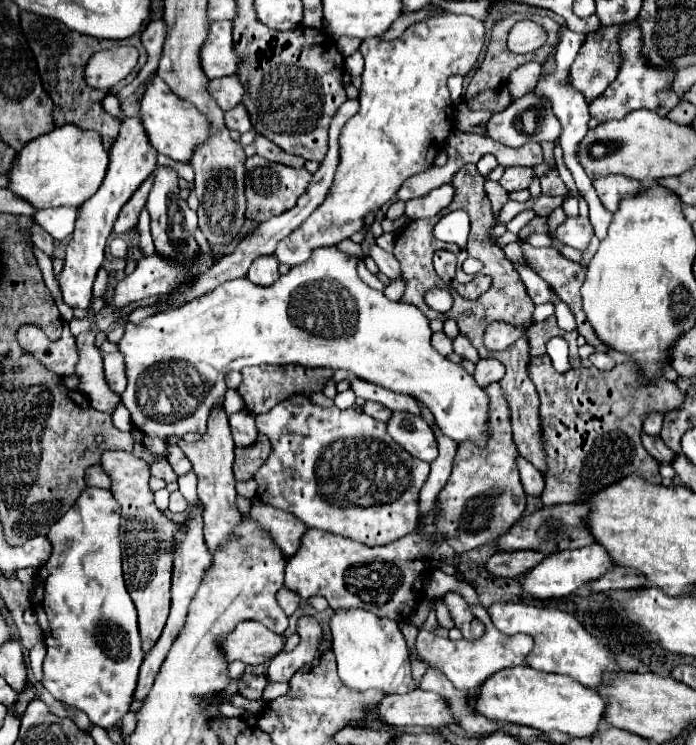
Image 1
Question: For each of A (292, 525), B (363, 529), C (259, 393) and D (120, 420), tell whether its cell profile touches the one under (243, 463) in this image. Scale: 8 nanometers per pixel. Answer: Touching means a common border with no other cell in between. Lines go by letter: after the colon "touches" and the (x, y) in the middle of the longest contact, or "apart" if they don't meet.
A: apart
B: touches (269, 453)
C: apart
D: apart

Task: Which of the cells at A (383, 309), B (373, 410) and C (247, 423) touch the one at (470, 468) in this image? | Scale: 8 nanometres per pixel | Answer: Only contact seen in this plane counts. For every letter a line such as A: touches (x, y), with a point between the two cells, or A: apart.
A: touches (488, 425)
B: apart
C: apart

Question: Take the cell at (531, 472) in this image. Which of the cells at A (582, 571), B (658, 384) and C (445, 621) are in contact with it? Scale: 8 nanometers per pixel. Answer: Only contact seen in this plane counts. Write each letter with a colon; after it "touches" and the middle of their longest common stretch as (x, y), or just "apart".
A: apart
B: touches (544, 485)
C: apart

